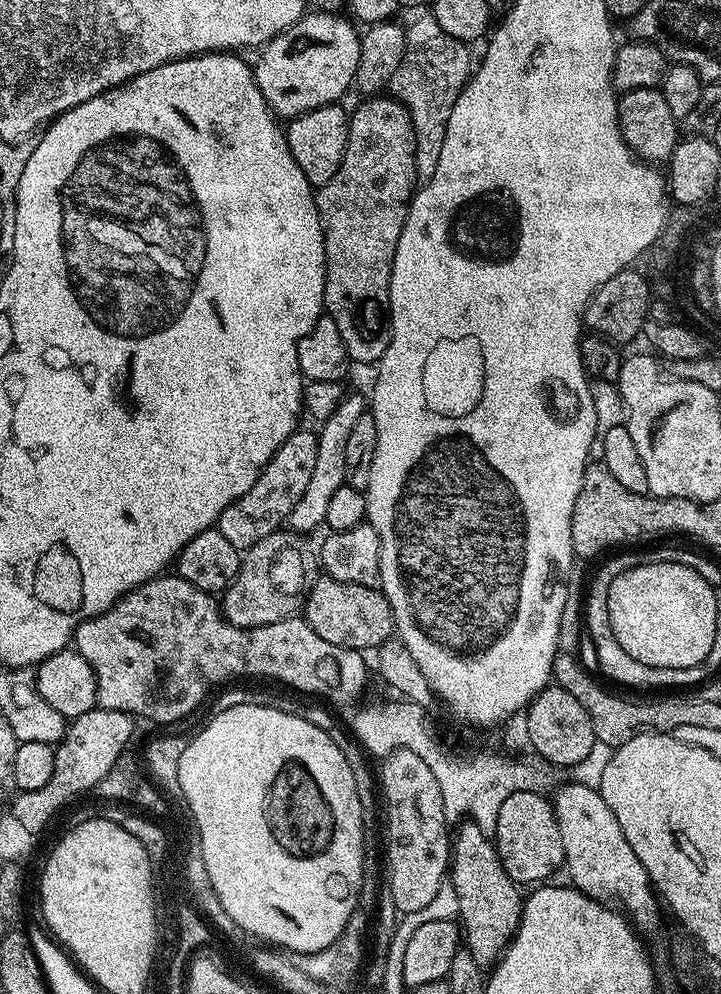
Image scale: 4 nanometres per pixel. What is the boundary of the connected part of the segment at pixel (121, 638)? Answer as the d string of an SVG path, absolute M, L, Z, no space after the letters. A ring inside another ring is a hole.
M161 574L147 580L120 597L113 608L82 621L76 627L74 647L94 670L99 707L127 712L136 718L145 716L156 724L172 724L190 715L203 702L212 684L220 684L231 676L269 676L300 692L313 692L316 695L313 697L325 701L356 700L368 684L368 664L363 651L334 646L326 638L318 638L303 618L260 624L257 628L231 624L213 593L203 592L175 574Z

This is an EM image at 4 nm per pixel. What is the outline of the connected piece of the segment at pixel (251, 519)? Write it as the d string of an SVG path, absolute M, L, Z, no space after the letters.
M297 430L290 433L286 442L278 446L270 462L266 462L254 486L250 486L250 490L246 490L242 498L226 506L226 510L222 510L218 527L234 547L241 550L250 549L258 542L262 542L262 538L285 527L289 514L298 506L298 498L302 498L302 493L305 492L314 474L314 458L318 454L317 437L315 431Z

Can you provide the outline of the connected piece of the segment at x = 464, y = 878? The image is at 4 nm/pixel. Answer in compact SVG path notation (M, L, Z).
M473 822L461 823L451 837L450 881L455 893L458 894L458 916L462 921L462 940L466 945L466 950L472 955L474 962L480 964L481 969L491 969L500 959L509 941L512 940L512 935L516 933L516 927L520 924L522 892L516 881L509 878L507 870L502 866L500 856L496 853L495 843Z

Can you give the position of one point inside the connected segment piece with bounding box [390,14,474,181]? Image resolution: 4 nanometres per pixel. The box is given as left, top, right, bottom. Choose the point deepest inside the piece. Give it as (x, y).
(434, 69)

